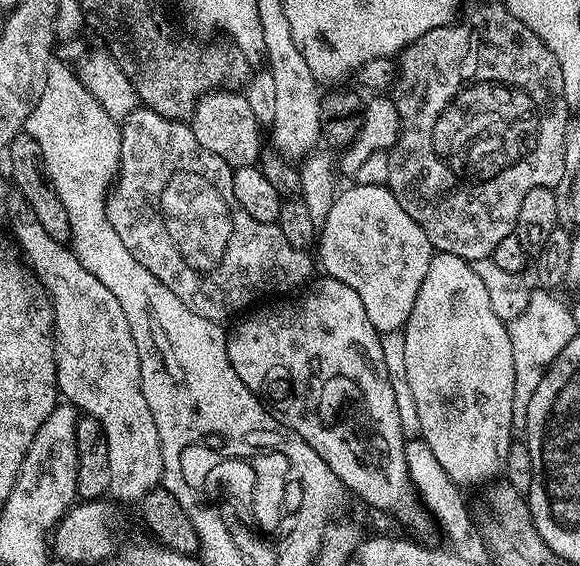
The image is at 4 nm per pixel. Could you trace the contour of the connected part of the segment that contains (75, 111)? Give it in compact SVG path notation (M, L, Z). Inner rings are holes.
M59 58L52 59L48 66L48 84L37 106L29 114L25 130L35 139L37 146L41 146L43 166L47 170L47 176L51 179L51 185L57 190L57 198L61 198L61 206L65 206L65 214L69 214L71 227L69 242L75 257L79 259L81 266L85 266L85 270L89 270L89 274L93 274L93 278L100 280L112 292L117 302L121 302L121 310L125 310L125 318L129 318L133 342L137 342L145 402L149 402L149 410L157 422L157 430L161 438L162 487L167 488L169 494L173 494L173 498L181 502L181 506L185 506L185 514L189 514L189 522L193 522L193 530L197 530L197 538L200 539L201 532L207 532L209 528L203 526L203 514L199 514L199 507L194 497L190 496L187 489L180 487L177 456L183 444L191 442L195 434L205 432L207 422L227 420L227 424L233 426L233 430L247 432L249 438L245 438L245 444L259 446L259 448L251 448L227 456L229 462L243 464L249 470L253 470L257 476L279 476L281 470L289 466L289 462L279 460L279 456L284 454L271 454L271 452L279 452L283 448L285 454L289 454L289 460L306 465L307 456L312 455L312 450L304 440L300 440L291 429L283 425L278 416L270 411L258 396L251 393L249 386L245 386L241 378L237 378L237 370L233 370L227 353L227 332L219 329L222 327L218 323L201 322L199 316L193 314L193 310L189 310L189 306L185 306L185 302L181 302L181 298L177 298L173 290L169 290L169 286L165 286L153 274L149 274L149 270L145 270L145 266L141 266L141 262L137 262L137 258L133 258L133 254L125 250L125 242L121 242L117 230L113 230L107 217L107 193L111 191L111 185L115 183L115 177L119 174L120 127L120 121L111 117L105 110L105 106L101 106L101 102L97 102L97 98L89 94L89 90L79 80L78 71L72 65L70 68L69 65L62 64Z

